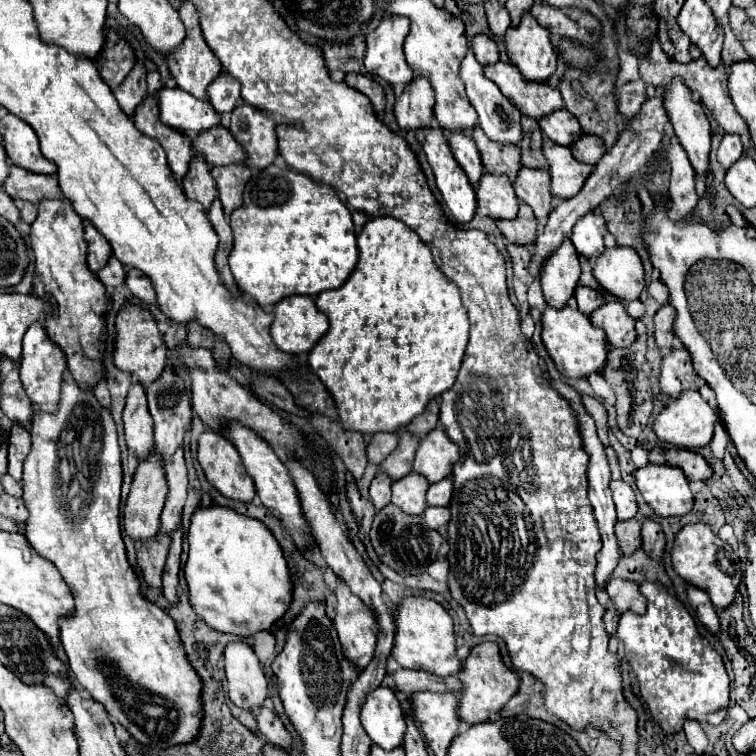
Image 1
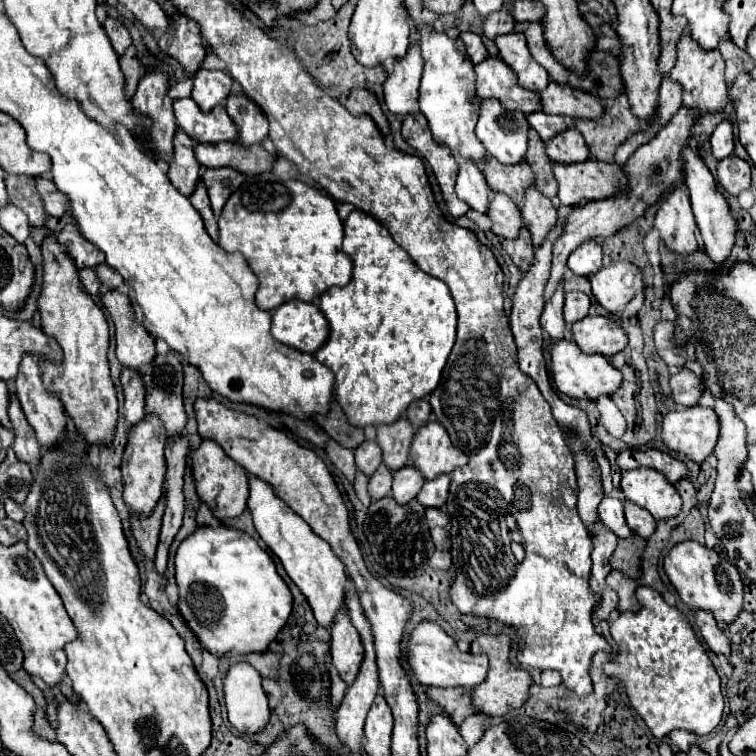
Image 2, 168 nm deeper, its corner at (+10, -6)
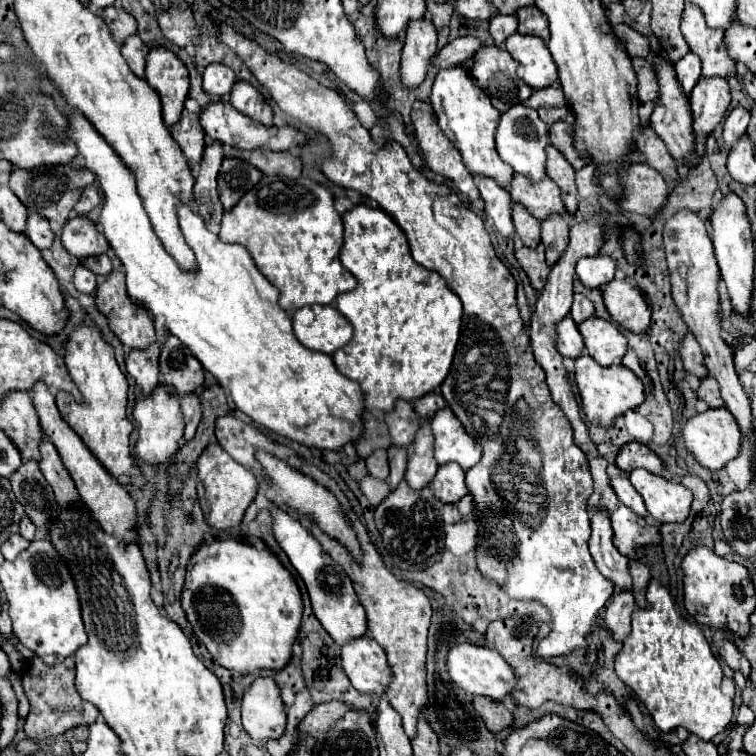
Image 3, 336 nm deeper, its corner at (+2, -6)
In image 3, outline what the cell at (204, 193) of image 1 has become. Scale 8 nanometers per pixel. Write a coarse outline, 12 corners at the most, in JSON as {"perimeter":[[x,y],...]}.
{"perimeter":[[184,110],[170,132],[196,174],[204,154],[198,114]]}

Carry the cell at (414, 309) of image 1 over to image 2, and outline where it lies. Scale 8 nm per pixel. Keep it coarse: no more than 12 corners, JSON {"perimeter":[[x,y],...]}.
{"perimeter":[[370,214],[344,220],[352,280],[314,354],[354,426],[438,386],[448,286]]}

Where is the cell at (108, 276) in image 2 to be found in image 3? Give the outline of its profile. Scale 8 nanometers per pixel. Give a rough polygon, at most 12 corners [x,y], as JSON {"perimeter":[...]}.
{"perimeter":[[106,254],[86,258],[94,274],[106,278],[114,264]]}

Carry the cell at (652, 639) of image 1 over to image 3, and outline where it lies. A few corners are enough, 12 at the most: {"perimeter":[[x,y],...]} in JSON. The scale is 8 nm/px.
{"perimeter":[[652,580],[614,670],[662,732],[710,740],[732,698],[700,626]]}

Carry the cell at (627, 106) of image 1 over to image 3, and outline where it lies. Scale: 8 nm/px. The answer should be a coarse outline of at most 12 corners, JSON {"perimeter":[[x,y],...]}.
{"perimeter":[[560,86],[534,90],[524,106],[558,108],[570,106]]}

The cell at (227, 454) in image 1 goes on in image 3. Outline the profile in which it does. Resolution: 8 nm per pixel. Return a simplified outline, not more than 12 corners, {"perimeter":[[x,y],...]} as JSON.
{"perimeter":[[220,444],[196,462],[198,500],[218,530],[238,526],[258,478]]}

